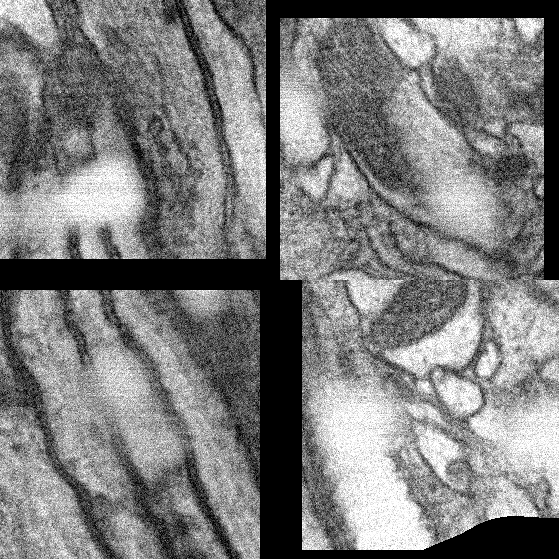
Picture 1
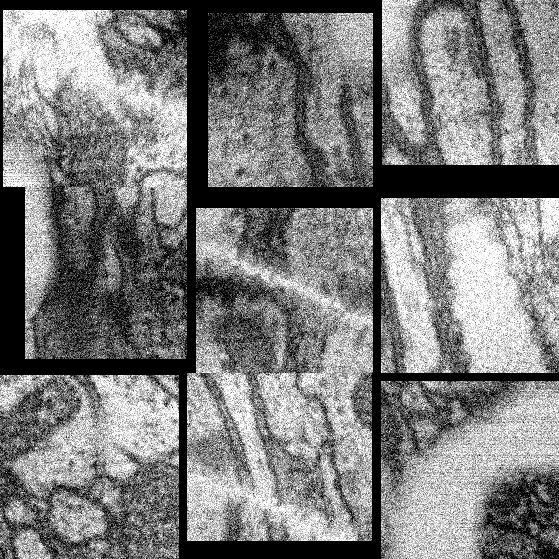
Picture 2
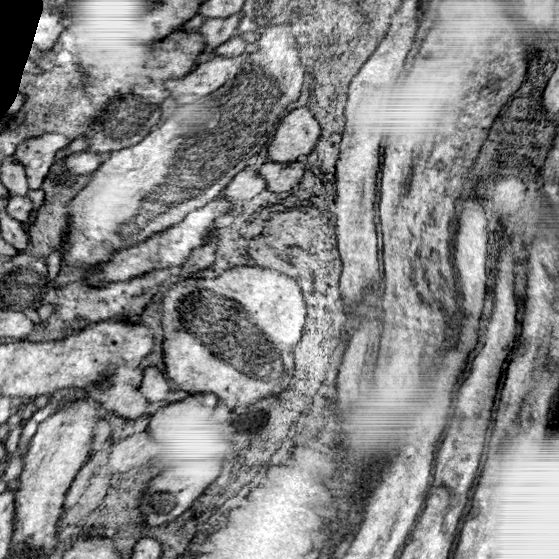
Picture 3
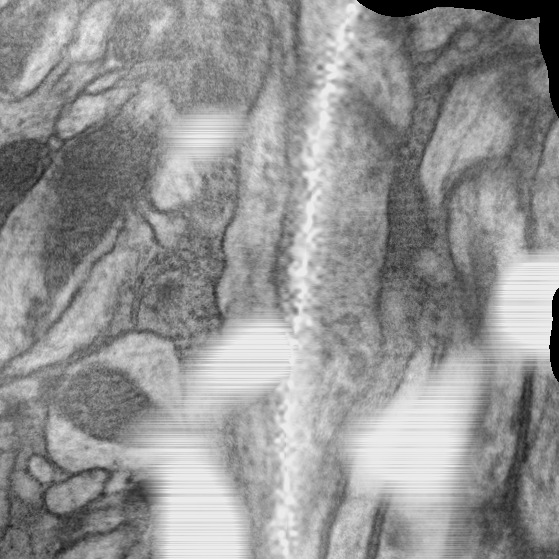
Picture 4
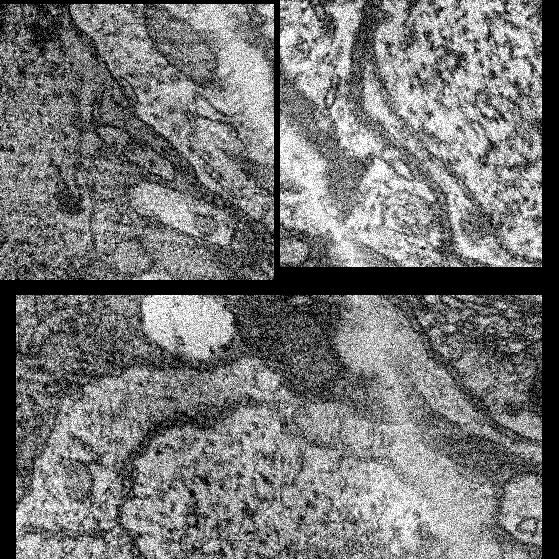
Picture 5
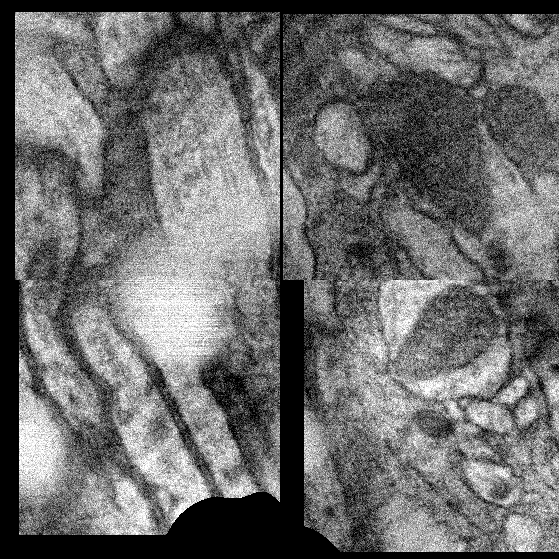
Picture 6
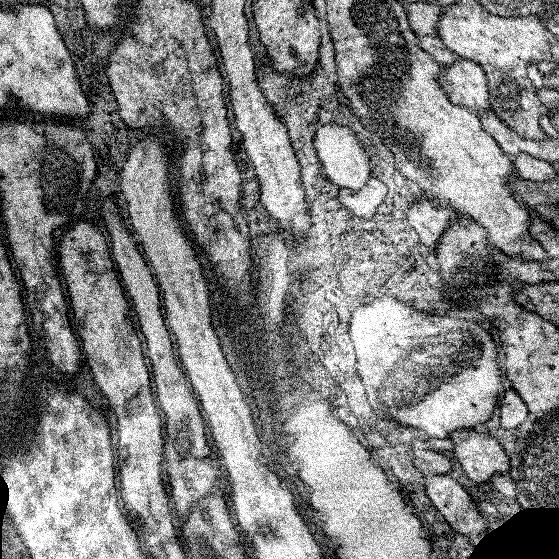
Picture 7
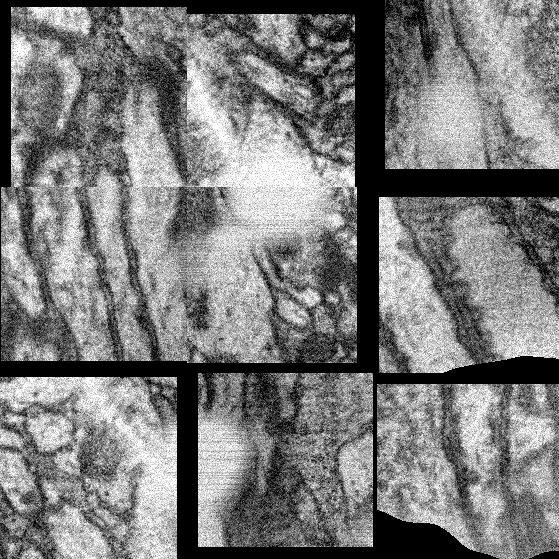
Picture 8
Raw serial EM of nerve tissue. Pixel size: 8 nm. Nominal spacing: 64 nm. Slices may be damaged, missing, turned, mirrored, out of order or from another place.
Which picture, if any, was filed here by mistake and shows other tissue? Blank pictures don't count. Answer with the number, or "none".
5

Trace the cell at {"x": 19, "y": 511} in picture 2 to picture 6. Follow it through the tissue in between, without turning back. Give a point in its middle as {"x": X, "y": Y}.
{"x": 475, "y": 449}

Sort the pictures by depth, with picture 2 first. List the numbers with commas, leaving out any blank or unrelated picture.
2, 7, 8, 1, 3, 4, 6

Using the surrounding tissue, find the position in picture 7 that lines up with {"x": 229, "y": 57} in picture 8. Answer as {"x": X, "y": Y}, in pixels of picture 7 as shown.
{"x": 485, "y": 280}

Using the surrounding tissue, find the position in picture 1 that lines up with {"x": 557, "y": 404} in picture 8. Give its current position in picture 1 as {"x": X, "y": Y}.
{"x": 175, "y": 413}

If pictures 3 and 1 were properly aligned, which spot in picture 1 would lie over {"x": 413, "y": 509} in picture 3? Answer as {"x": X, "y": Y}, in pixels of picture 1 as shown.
{"x": 214, "y": 507}

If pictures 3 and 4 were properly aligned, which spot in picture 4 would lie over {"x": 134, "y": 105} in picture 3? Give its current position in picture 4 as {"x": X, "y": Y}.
{"x": 23, "y": 148}

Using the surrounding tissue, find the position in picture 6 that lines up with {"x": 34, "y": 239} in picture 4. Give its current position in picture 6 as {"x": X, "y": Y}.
{"x": 491, "y": 194}

